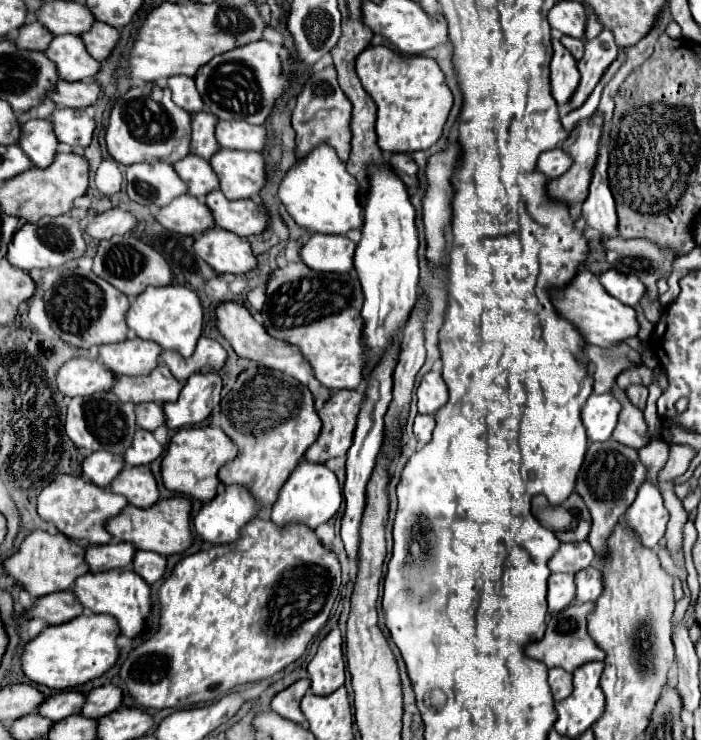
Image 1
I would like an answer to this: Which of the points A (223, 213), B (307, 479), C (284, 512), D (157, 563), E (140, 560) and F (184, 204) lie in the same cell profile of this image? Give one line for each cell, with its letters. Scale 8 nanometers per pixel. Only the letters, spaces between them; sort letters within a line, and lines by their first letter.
A
B C
D E
F

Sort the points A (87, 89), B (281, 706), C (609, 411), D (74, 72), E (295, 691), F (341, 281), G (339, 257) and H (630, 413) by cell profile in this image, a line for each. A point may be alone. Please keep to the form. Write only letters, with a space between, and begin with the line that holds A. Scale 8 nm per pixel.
A
B E
C
D
F
G
H

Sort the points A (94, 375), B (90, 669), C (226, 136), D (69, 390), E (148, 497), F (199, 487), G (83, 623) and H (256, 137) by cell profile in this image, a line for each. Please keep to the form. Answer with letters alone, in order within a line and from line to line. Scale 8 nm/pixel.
A D
B G
C H
E
F

